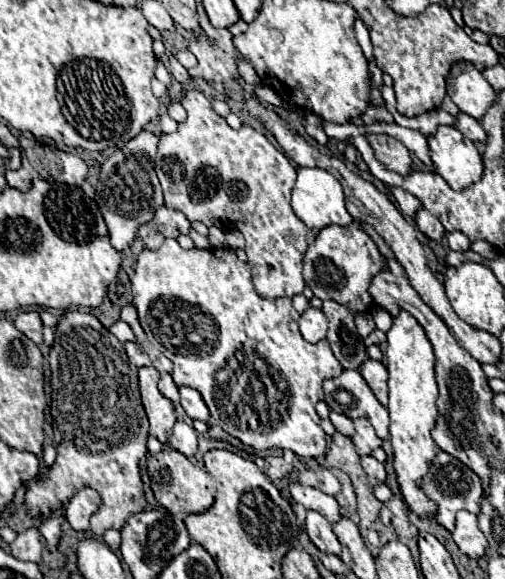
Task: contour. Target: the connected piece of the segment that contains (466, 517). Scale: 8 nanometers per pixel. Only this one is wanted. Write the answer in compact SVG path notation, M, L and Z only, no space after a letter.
M469 511L457 513L457 527L453 531L453 541L457 543L459 551L465 553L469 559L479 559L481 555L485 555L487 539L477 525L477 515Z

